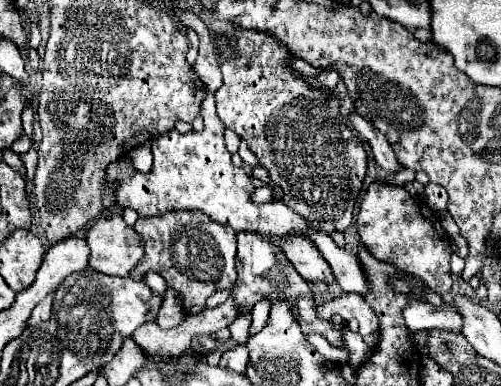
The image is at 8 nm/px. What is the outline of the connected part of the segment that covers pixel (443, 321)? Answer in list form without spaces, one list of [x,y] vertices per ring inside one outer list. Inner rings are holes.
[[[411,301],[403,309],[403,317],[411,331],[443,329],[443,331],[461,333],[463,329],[463,317],[453,303],[443,303],[435,307],[427,301]]]

